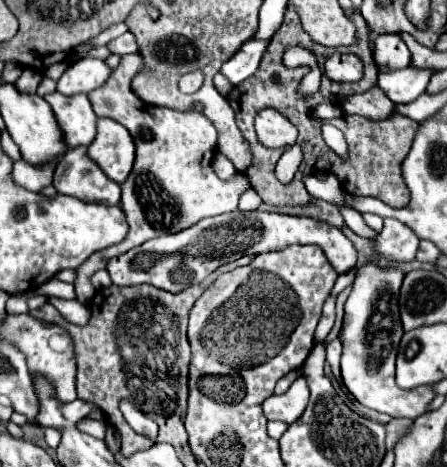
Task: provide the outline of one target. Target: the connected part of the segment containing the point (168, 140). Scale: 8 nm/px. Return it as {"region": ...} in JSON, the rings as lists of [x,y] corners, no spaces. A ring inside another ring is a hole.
{"region":[[[126,54],[120,58],[118,68],[110,74],[106,84],[88,94],[96,116],[116,120],[132,134],[136,144],[136,160],[130,176],[126,182],[122,182],[120,206],[130,224],[128,236],[120,244],[94,252],[82,266],[76,268],[76,297],[83,304],[88,304],[96,294],[95,289],[88,289],[88,278],[102,270],[112,256],[136,248],[146,240],[176,234],[202,218],[234,212],[240,200],[240,184],[250,184],[250,180],[242,174],[230,180],[220,180],[214,174],[212,158],[216,154],[216,130],[202,113],[202,104],[195,103],[191,111],[180,112],[142,102],[130,88],[130,80],[138,70],[142,70],[140,56]]]}

